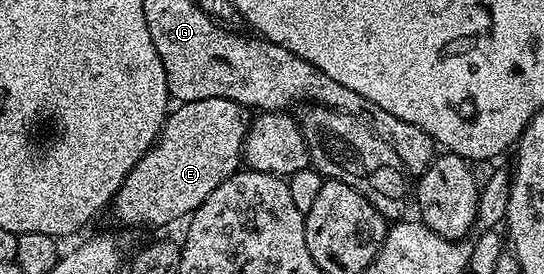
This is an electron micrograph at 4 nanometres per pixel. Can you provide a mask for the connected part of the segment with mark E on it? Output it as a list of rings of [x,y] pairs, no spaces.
[[[226,98],[180,103],[166,117],[153,147],[133,165],[117,189],[111,203],[114,216],[125,226],[165,226],[192,214],[242,165],[245,132],[251,121],[245,114],[246,107]]]

